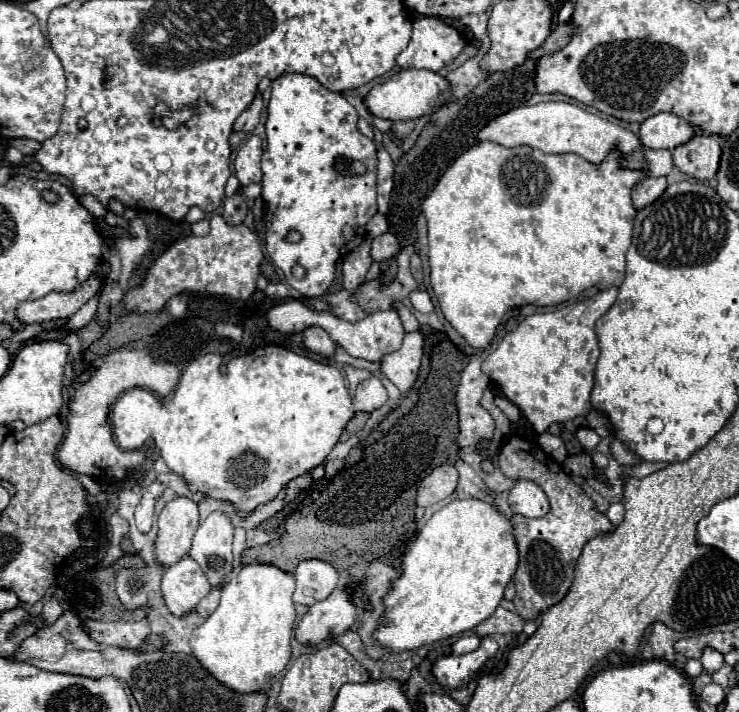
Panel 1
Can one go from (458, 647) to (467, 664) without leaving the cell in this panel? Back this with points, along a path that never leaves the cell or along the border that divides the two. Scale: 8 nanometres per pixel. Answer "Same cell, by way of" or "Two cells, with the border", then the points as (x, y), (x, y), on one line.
Two cells, with the border (451, 653), (462, 656), (463, 654), (474, 652), (479, 648), (481, 634)

